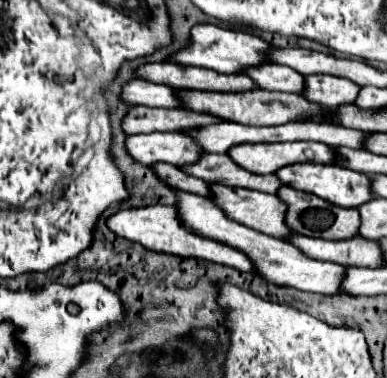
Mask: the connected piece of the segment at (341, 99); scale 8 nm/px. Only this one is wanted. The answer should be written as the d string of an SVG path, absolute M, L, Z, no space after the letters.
M308 75L306 77L306 89L304 97L326 105L326 107L340 107L356 101L356 95L360 93L360 85L352 83L350 79L334 77L334 75Z

